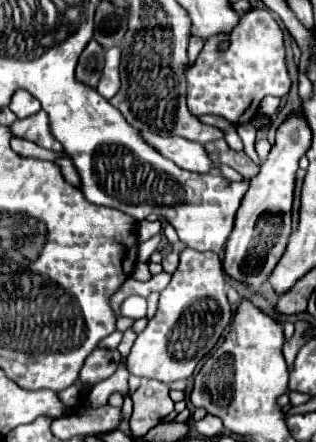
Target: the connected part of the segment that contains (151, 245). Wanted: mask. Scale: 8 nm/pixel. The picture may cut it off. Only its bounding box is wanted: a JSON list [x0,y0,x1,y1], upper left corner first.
[137,234,161,262]

